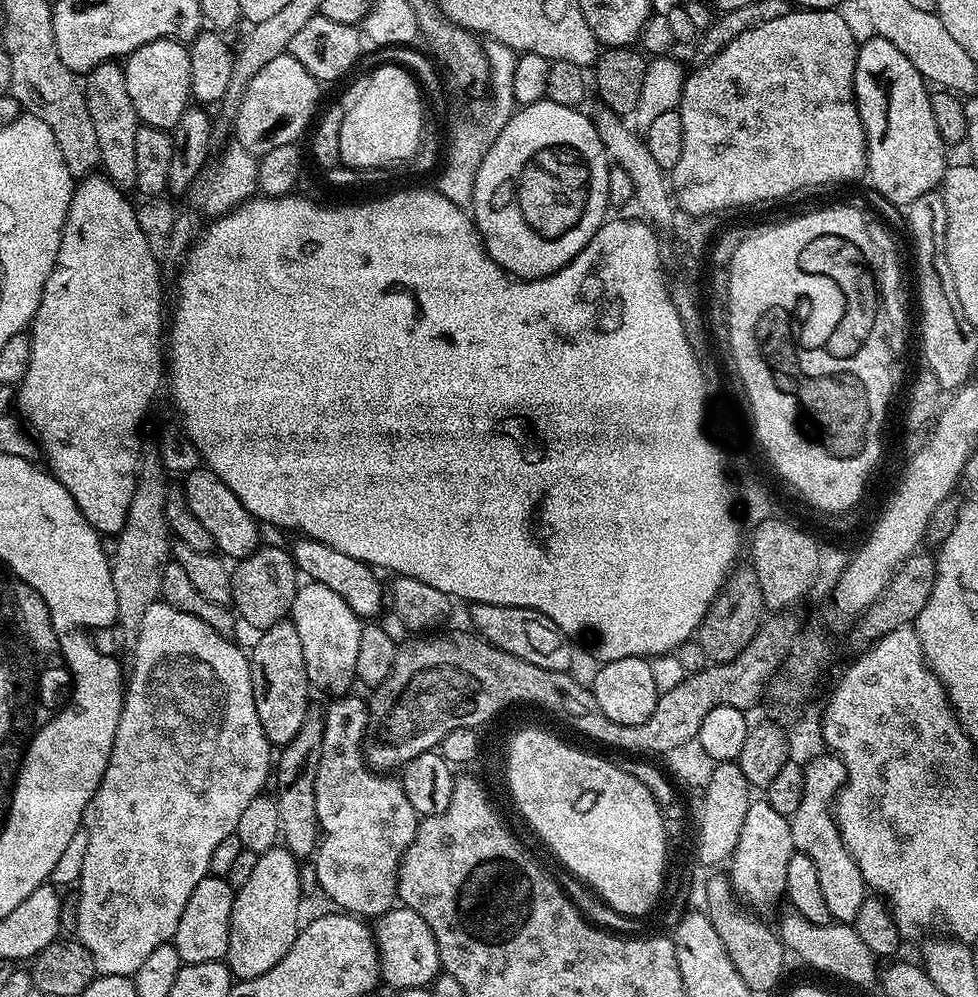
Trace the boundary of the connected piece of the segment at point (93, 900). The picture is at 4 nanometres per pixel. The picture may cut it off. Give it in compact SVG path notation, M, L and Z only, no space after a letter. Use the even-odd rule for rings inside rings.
M163 602L154 603L150 610L146 610L140 627L134 633L134 639L136 649L132 652L132 673L129 671L126 676L124 705L118 718L118 730L114 734L114 746L110 750L110 762L106 766L106 774L102 774L102 782L94 798L90 798L84 811L82 826L88 841L86 859L82 861L82 874L78 881L78 906L74 910L75 939L86 946L86 950L90 950L90 958L94 958L97 973L129 978L136 975L138 966L142 966L152 951L171 941L172 935L178 930L182 910L186 910L186 902L190 902L190 894L194 894L194 886L198 886L198 882L209 875L210 854L214 854L214 846L218 846L222 838L235 833L238 818L242 818L242 810L246 810L246 806L250 806L250 802L254 802L254 798L265 791L264 783L267 780L269 783L274 768L274 748L262 730L262 722L258 722L258 706L254 706L249 657L245 649L243 652L235 644L235 639L218 634L218 630L214 630L214 626L206 626L202 618L194 618L194 614L186 614Z

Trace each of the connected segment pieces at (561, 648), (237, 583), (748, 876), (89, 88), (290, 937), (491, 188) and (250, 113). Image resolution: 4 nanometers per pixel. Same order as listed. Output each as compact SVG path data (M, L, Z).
M472 604L469 609L468 616L473 624L471 627L481 640L487 640L498 650L506 650L506 654L514 654L514 658L522 658L522 662L542 666L542 670L566 672L573 667L571 665L573 641L561 628L554 626L554 622L546 618L546 614L522 606L493 604Z
M261 546L244 560L235 561L232 574L232 603L235 615L255 630L274 626L291 613L298 587L298 569L287 547Z
M753 799L746 810L746 822L742 822L742 834L738 834L738 846L730 857L732 869L726 872L733 892L753 909L770 907L779 896L781 899L785 895L786 866L790 866L793 851L789 817L778 814L767 799Z
M108 61L92 68L84 80L87 109L90 110L90 118L97 133L101 169L120 188L133 189L137 180L134 141L140 123L130 94L126 91L123 67L117 61Z
M277 846L268 852L261 852L256 857L254 874L246 878L246 882L235 893L232 902L232 917L230 918L230 934L228 935L228 954L226 963L237 981L258 978L258 974L266 974L270 966L278 966L282 958L294 946L296 933L302 927L300 920L300 868L297 857L287 848Z
M545 98L539 100L537 104L525 104L519 110L513 111L512 117L504 123L504 129L498 133L490 150L486 150L486 158L482 158L482 166L478 166L478 174L474 178L474 198L470 215L476 221L476 229L480 231L480 237L490 258L494 258L494 262L498 262L498 266L502 266L502 270L506 270L512 276L517 276L519 280L541 280L543 276L549 276L565 268L592 241L594 234L600 229L601 224L605 223L606 217L609 215L609 213L607 214L610 211L608 202L609 167L608 152L604 149L604 143L596 130L596 121L591 115L588 117L584 110L570 106L558 106L558 102L550 102Z
M285 54L266 62L266 66L262 66L262 70L250 78L246 94L236 111L235 143L250 150L257 158L278 146L297 143L301 139L299 136L309 131L317 115L320 88L321 85L310 74L310 70L306 70L298 58Z

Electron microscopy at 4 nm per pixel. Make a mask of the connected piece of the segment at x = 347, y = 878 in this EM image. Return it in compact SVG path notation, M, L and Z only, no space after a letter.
M357 694L337 696L332 705L323 709L322 758L318 758L318 778L314 778L314 810L320 823L320 839L316 845L316 880L333 900L337 909L361 918L378 918L397 903L396 873L412 835L416 833L418 817L406 790L395 775L369 768L364 758L364 727L368 724L365 697Z

